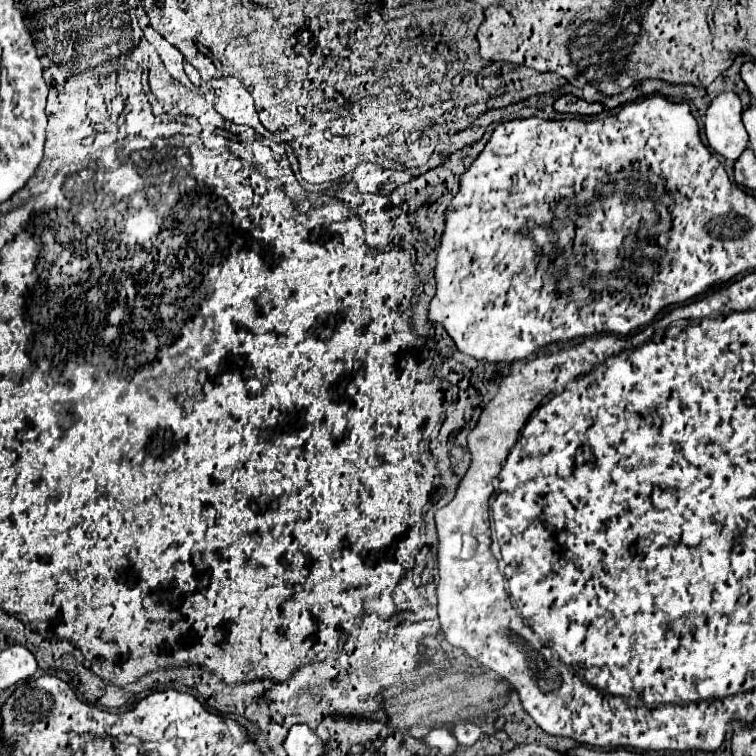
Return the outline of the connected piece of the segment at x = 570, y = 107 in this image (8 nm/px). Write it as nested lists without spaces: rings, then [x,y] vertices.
[[[571,94],[567,96],[561,96],[555,104],[553,104],[555,112],[559,114],[579,114],[579,116],[595,116],[599,112],[603,112],[603,106],[601,104],[591,104],[591,102],[585,102],[585,100],[579,100]]]

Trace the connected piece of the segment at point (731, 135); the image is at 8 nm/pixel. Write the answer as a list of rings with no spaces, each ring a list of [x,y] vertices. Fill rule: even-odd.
[[[723,92],[711,102],[705,114],[705,136],[709,146],[729,162],[737,162],[749,144],[741,112],[739,96],[735,92]]]

